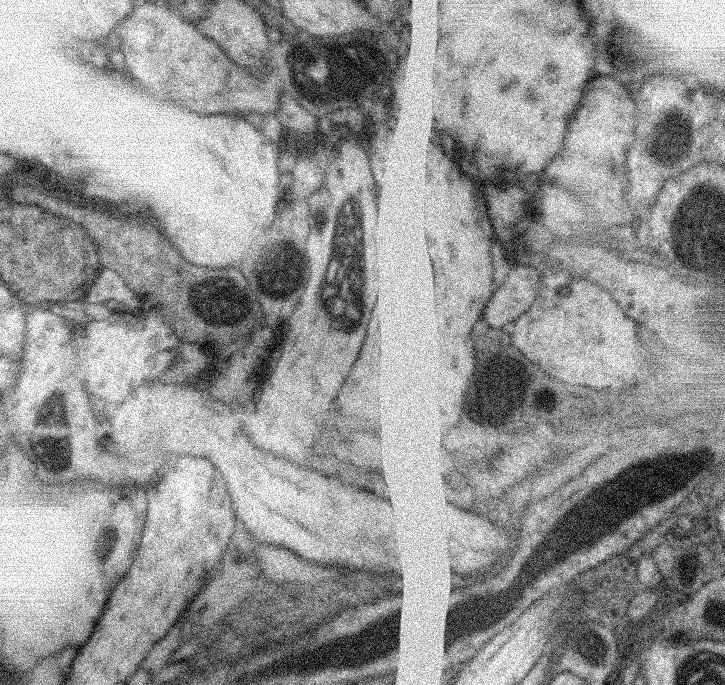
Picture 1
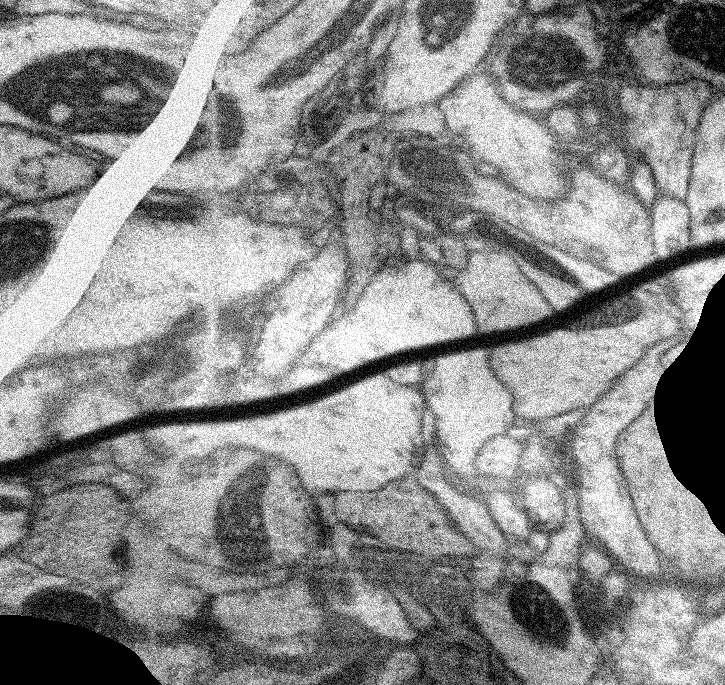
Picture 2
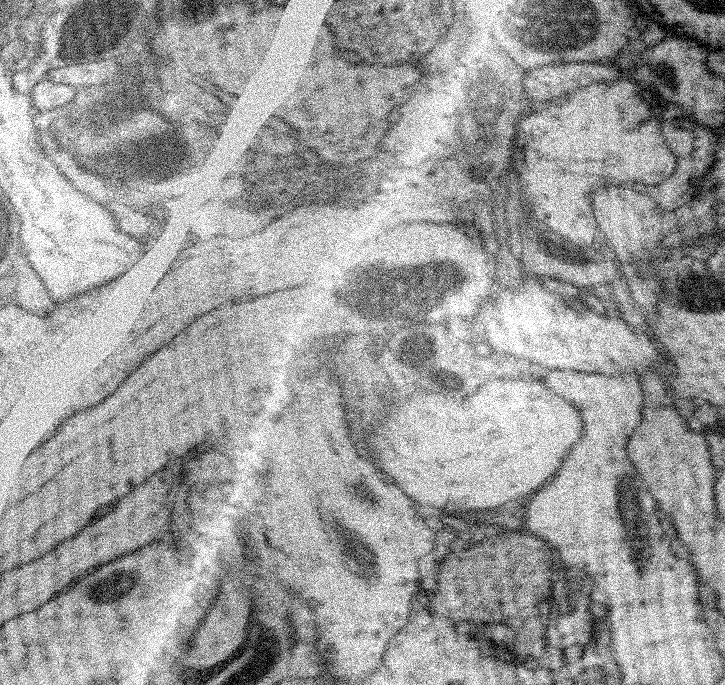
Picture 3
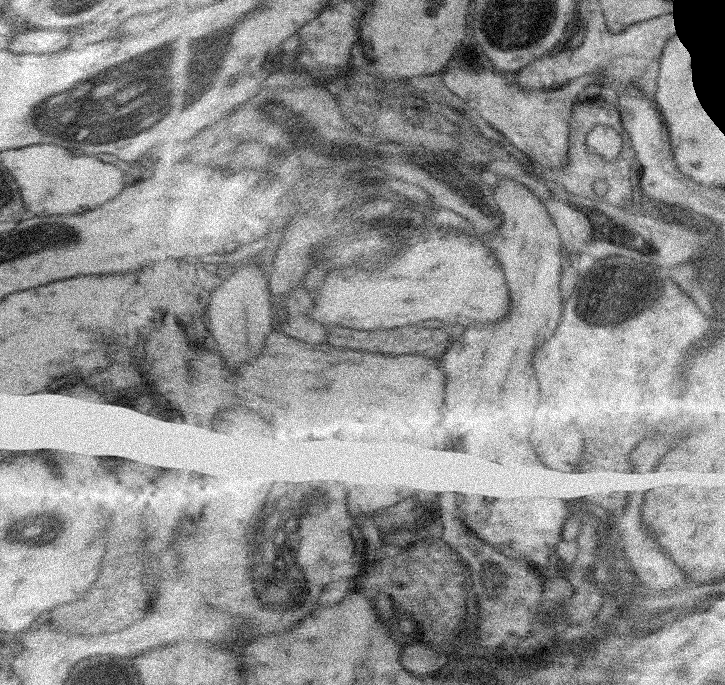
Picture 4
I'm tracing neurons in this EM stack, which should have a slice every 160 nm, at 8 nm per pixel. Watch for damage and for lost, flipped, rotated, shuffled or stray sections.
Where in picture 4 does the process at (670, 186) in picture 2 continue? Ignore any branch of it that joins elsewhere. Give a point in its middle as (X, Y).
(631, 58)

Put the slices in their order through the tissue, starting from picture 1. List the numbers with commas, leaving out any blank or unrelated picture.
1, 3, 4, 2

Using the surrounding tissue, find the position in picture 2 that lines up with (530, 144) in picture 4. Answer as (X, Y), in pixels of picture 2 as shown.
(536, 197)

